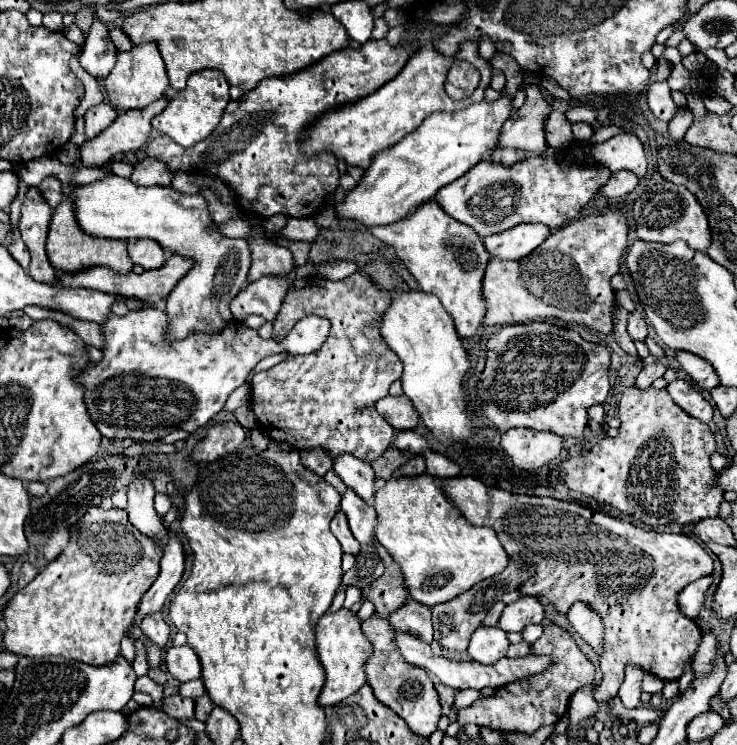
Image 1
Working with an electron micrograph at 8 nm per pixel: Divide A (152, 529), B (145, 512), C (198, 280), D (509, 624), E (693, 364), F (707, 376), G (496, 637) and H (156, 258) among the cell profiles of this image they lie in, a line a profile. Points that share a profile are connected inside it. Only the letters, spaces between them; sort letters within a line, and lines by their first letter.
A B
C
D
E F
G
H

